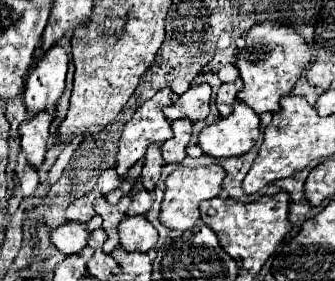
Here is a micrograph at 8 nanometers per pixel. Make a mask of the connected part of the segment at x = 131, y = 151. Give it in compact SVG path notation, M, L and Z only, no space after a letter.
M169 86L159 90L151 100L141 104L133 118L125 124L119 152L117 152L117 174L125 178L129 168L145 156L145 150L153 142L165 142L173 136L171 122L165 118L163 108L173 102L173 92Z

